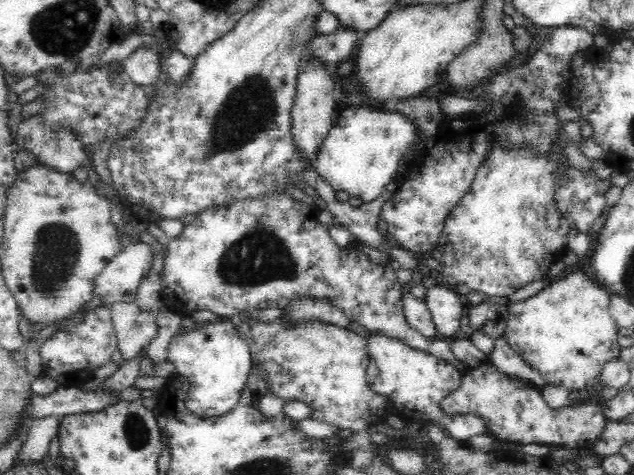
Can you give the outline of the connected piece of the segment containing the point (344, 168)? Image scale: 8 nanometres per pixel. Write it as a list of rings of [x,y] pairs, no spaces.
[[[349,105],[334,115],[334,127],[319,147],[316,173],[335,192],[357,197],[371,203],[381,196],[387,185],[397,181],[399,162],[407,153],[419,155],[423,142],[419,142],[419,129],[405,115],[397,112],[371,112],[363,107]]]

